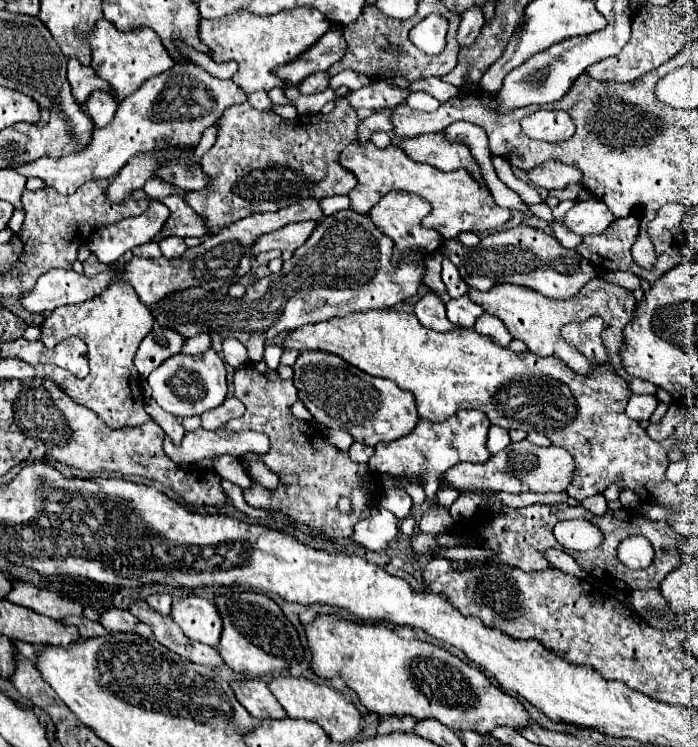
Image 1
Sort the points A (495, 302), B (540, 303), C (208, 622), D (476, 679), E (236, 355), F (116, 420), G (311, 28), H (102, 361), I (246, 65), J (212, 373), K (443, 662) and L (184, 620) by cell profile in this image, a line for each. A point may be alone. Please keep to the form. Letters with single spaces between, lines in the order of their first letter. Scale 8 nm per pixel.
A B
C L
D K
E
F H
G I
J

